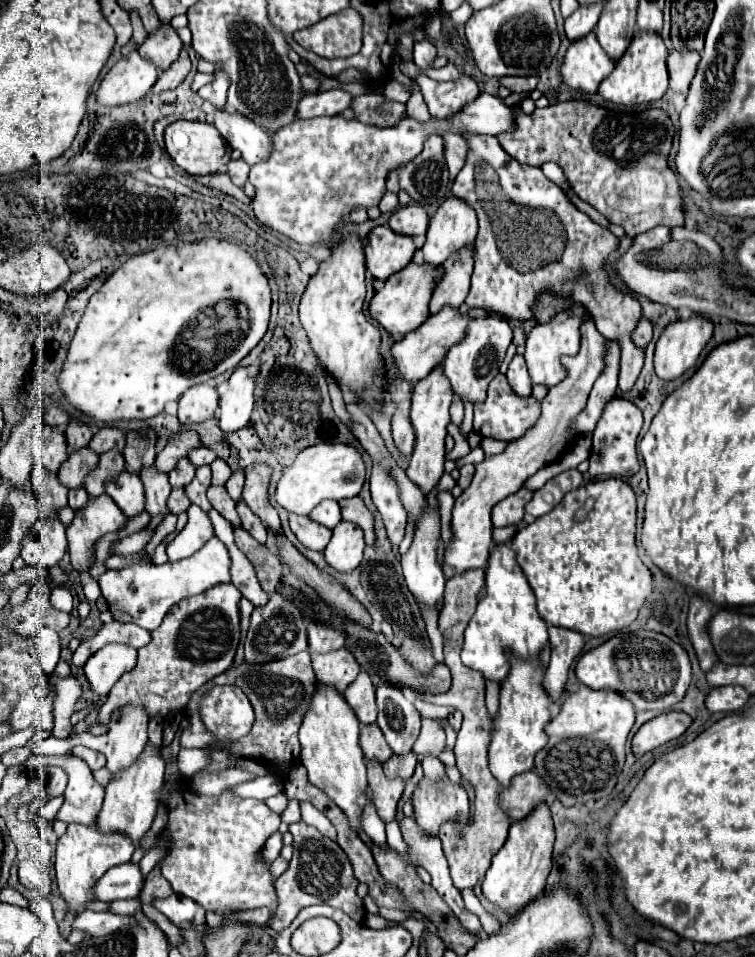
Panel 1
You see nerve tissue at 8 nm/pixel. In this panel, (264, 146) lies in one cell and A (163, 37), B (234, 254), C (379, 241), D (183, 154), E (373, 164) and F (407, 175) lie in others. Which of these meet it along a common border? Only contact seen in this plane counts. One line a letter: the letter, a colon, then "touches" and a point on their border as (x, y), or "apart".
A: apart
B: apart
C: apart
D: touches (222, 136)
E: touches (269, 153)
F: apart

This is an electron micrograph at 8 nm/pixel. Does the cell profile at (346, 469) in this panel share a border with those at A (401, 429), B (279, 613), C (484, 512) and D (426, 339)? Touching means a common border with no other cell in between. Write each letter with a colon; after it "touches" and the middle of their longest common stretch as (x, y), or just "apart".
A: apart
B: apart
C: apart
D: apart

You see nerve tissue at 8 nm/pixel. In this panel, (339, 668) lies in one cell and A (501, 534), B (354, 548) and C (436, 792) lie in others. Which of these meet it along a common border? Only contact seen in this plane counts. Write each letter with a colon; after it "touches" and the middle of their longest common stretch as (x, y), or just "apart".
A: apart
B: apart
C: apart

